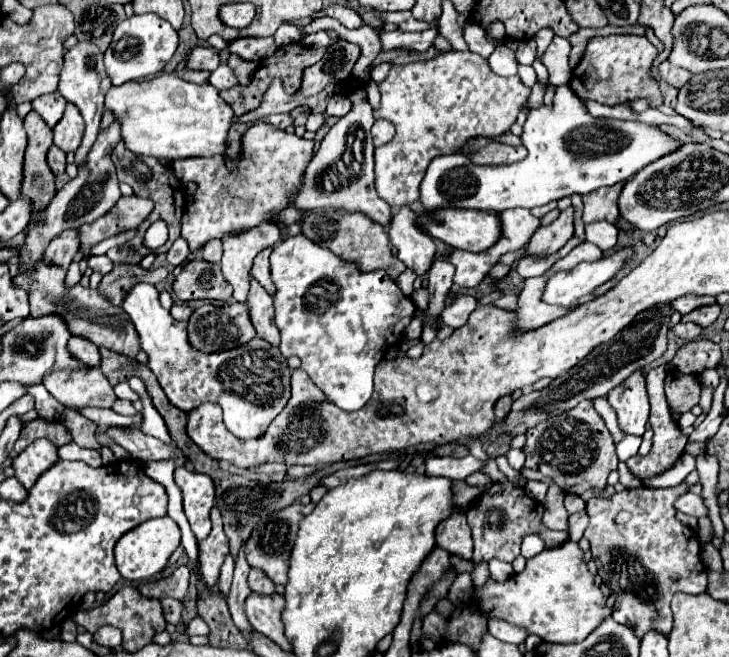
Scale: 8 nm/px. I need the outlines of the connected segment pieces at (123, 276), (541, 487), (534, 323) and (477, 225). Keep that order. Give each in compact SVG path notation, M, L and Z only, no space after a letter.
M114 265L114 269L102 277L100 285L98 285L98 293L104 295L112 305L120 303L124 299L124 289L128 289L128 285L132 285L132 281L148 281L152 285L164 281L168 275L166 267L160 267L156 271L150 269L142 269L140 265Z
M528 481L526 487L524 487L524 491L526 491L532 499L536 499L536 501L542 501L542 499L544 499L546 489L548 489L548 485L542 483L542 481Z
M540 277L526 279L520 291L520 297L518 297L518 309L514 311L516 313L516 325L514 325L516 335L524 335L530 329L538 329L568 313L568 309L548 305L540 299L542 299Z
M444 209L444 211L438 211L434 215L420 215L420 225L434 239L440 239L442 243L446 243L450 247L472 251L472 253L480 253L480 251L490 249L502 237L502 223L500 223L498 215L492 215L486 211L476 211L476 209L474 211L470 211L470 209Z

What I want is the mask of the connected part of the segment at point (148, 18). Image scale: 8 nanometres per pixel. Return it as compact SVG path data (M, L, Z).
M144 13L144 15L132 15L124 19L116 27L112 43L104 53L106 71L112 77L112 85L122 85L132 79L144 79L160 73L164 65L172 59L176 47L178 47L176 29L168 21L160 19L158 15Z

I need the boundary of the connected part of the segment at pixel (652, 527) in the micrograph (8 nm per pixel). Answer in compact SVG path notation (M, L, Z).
M686 483L666 489L644 485L616 491L612 497L590 497L586 501L590 523L582 537L590 543L598 575L616 597L614 609L630 621L638 637L648 629L658 629L666 635L672 629L672 595L678 591L690 595L704 593L708 585L698 537L676 519L674 503L684 493L688 493Z

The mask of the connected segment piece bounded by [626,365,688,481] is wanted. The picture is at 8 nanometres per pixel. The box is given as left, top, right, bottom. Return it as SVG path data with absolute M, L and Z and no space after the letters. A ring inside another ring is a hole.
M660 365L660 367L654 367L648 371L646 375L646 389L648 389L648 397L650 397L650 425L652 425L652 431L654 431L654 437L652 437L652 449L648 455L634 455L626 461L628 469L642 481L650 479L650 477L656 477L656 475L662 475L666 473L668 469L672 469L676 465L676 461L682 457L684 453L684 445L688 441L688 437L680 431L678 423L674 421L672 417L672 411L668 407L668 401L666 401L666 395L664 395L664 377L666 377L666 371L668 367L666 365Z

